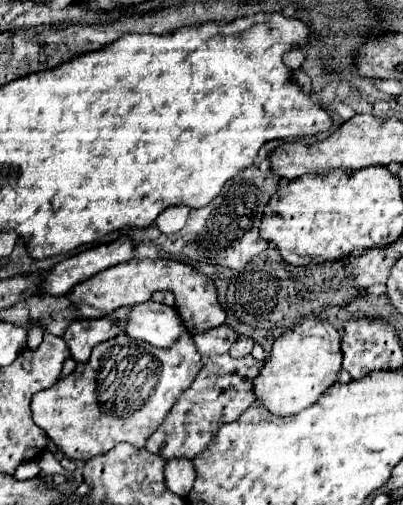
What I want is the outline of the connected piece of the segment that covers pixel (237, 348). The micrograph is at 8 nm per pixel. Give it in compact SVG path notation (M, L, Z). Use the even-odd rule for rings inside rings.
M241 335L241 337L233 343L233 347L231 347L229 355L231 355L231 357L235 357L235 359L241 359L241 357L245 357L245 355L249 355L249 353L251 353L253 345L255 345L255 341L253 341L251 337Z

